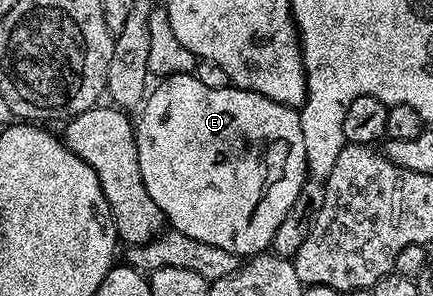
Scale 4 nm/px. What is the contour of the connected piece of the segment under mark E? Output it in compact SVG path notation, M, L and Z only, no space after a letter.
M193 73L171 75L162 78L158 83L161 84L157 88L154 86L148 92L139 111L141 120L138 118L135 123L139 173L143 173L143 185L147 193L151 193L151 201L159 205L159 209L164 213L168 226L172 230L183 233L187 237L195 237L195 241L207 241L207 245L219 245L219 249L227 249L227 253L235 253L242 257L252 257L268 252L273 245L275 229L279 229L283 217L287 217L287 209L295 205L295 197L299 197L299 189L303 189L307 178L300 110L271 101L254 91L244 91L241 87L230 85L223 89L207 89L207 85L203 85L203 81L199 81Z

